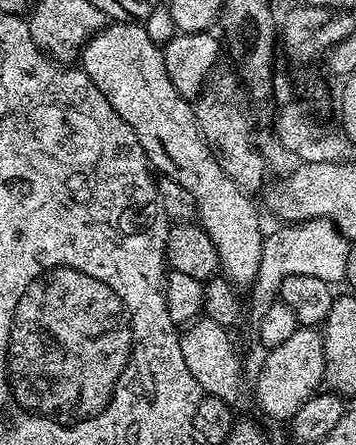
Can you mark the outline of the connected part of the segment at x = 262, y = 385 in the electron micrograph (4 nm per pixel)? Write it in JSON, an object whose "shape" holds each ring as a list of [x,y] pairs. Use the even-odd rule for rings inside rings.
{"shape":[[[301,327],[289,341],[269,349],[265,355],[256,384],[258,402],[272,419],[289,421],[310,397],[317,395],[325,381],[323,335],[313,327]]]}

